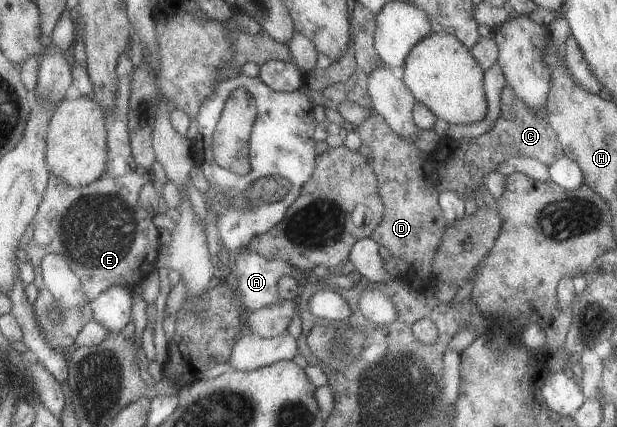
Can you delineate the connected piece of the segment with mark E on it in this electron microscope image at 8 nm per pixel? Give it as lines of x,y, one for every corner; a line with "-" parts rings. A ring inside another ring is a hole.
128,49
121,53
118,57
115,75
117,75
117,83
115,83
115,107
111,111
104,111
103,119
105,119
107,157
106,165
103,173
83,187
71,187
67,183
63,183
59,177
50,175
47,180
45,191
43,192
42,200
39,202
37,213
31,219
31,223
27,224
26,233
21,235
17,241
18,249
23,250
29,258
28,262
33,267
35,287
40,291
37,294
37,299
32,305
35,321
37,321
43,339
49,347
53,349
61,349
69,351
72,349
74,339
77,337
81,327
93,318
92,311
85,303
83,307
77,309
69,309
66,312
53,301
53,297
44,292
45,285
39,274
39,265
42,257
49,253
57,253
63,255
66,263
75,277
81,283
83,295
88,302
93,301
102,291
113,286
123,286
127,289
132,289
141,283
156,267
156,259
160,250
160,241
158,240
157,228
151,222
152,215
148,211
141,209
139,205
139,191
145,183
151,181
151,172
148,169
143,169
135,163
131,155
129,136
127,129
127,113
128,113
128,97
130,94
131,71
133,64
129,59
-
49,309
62,313
63,318
59,323
53,324
49,319

